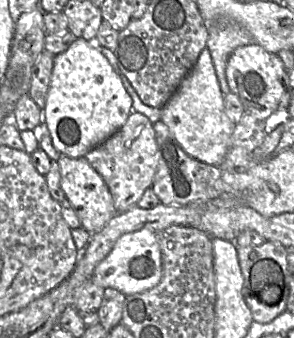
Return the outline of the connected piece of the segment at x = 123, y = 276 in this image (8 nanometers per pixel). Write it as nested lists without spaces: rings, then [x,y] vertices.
[[[143,228],[122,235],[108,255],[97,264],[92,277],[104,289],[114,288],[126,296],[155,287],[162,278],[162,254],[157,231]]]

